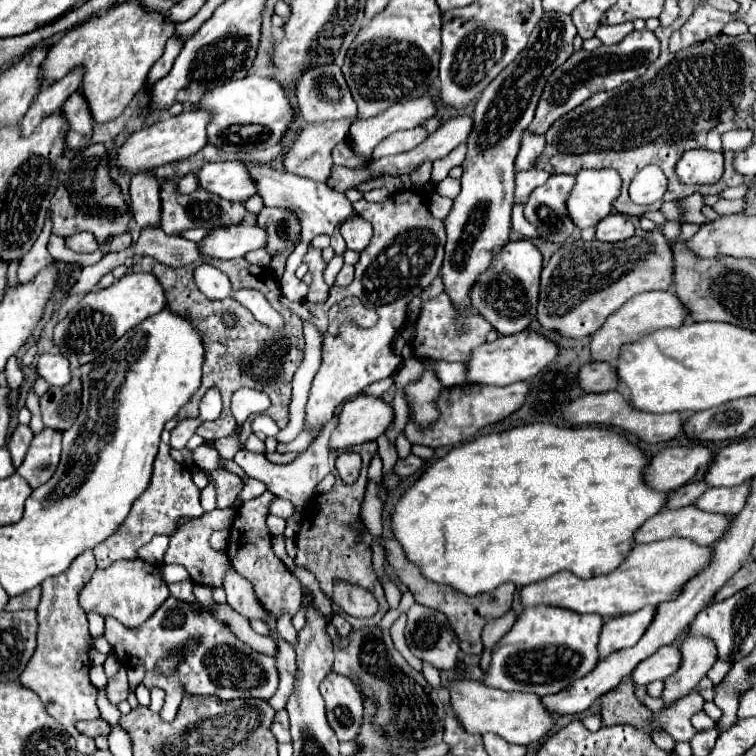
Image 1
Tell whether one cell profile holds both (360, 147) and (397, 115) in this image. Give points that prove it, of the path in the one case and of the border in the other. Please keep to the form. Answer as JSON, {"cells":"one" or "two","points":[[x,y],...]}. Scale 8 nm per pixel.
{"cells":"one","points":[[386,118]]}

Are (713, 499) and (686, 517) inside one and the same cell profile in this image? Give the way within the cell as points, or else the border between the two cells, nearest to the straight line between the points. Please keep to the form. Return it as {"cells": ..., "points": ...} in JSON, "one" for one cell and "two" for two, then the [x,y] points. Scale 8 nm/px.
{"cells":"two","points":[[694,504],[695,507],[703,509],[703,511],[706,512],[720,513],[722,514],[722,516],[734,517]]}

